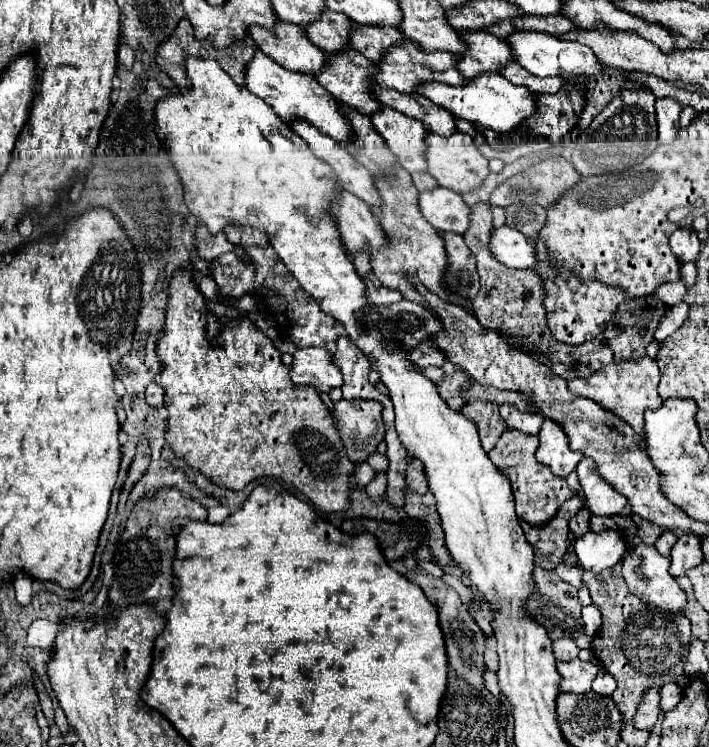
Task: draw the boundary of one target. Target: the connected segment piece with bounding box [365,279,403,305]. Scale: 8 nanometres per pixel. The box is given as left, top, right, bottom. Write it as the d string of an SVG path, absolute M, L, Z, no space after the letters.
M369 279L367 281L367 297L371 297L371 303L375 305L390 305L403 299L402 294L396 289L389 287L375 287Z

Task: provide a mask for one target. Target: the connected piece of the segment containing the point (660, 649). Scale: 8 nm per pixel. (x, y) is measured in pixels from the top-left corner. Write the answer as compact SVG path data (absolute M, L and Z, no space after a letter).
M621 563L605 569L599 575L583 573L583 581L591 591L593 603L599 605L603 613L603 627L595 635L591 647L607 673L615 677L617 689L611 699L615 699L619 705L623 721L630 724L647 689L653 685L661 687L665 683L677 683L685 675L683 667L689 653L691 623L685 615L671 615L655 609L629 593L621 575Z

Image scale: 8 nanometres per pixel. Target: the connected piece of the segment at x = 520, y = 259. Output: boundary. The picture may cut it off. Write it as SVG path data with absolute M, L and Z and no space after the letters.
M499 227L491 235L491 247L495 257L513 269L531 269L537 263L537 245L523 233L511 227Z

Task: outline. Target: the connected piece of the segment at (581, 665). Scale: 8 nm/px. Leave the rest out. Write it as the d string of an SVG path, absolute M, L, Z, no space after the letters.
M569 661L569 663L557 663L557 669L563 677L561 681L561 691L571 691L571 693L587 693L591 691L591 683L599 671L599 667L593 661Z

